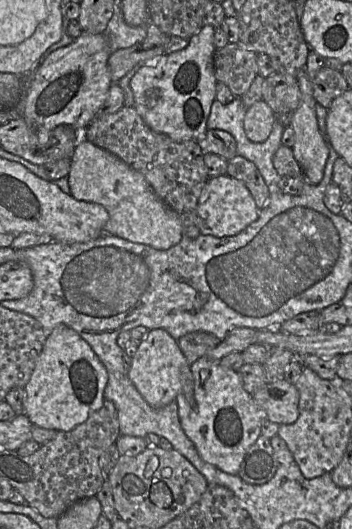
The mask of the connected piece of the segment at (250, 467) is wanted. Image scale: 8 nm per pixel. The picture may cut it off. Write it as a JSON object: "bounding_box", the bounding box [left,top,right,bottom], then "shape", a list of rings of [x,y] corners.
{"bounding_box":[237,435,279,485],"shape":[[[260,435],[246,452],[237,475],[248,484],[262,485],[273,478],[279,465],[270,439]]]}

